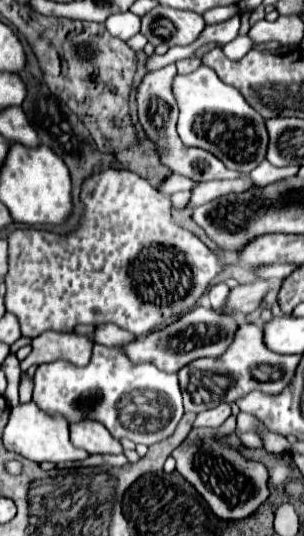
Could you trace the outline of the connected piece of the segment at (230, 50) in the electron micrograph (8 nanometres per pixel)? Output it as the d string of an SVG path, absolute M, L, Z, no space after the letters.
M243 34L243 36L237 36L233 42L229 42L229 44L225 44L223 46L223 52L225 52L225 56L227 58L231 58L231 60L241 60L249 50L253 50L253 40L247 36L247 34Z

